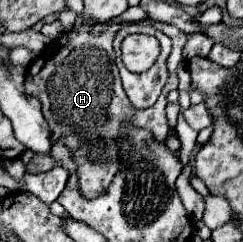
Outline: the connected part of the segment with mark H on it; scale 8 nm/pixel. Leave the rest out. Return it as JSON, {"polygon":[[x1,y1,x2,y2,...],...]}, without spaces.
{"polygon":[[83,24,77,32,69,30,63,32,57,40,53,40,41,56,35,58,31,64,27,78,25,78,25,92,33,98,37,98,43,106,43,116,49,124,49,134,51,142,55,144,57,140,65,144,77,164,77,174,79,174,79,192,83,198,91,200,97,198,105,192,105,188,113,182,115,172,119,170,121,156,119,156,119,146,117,138,121,134,121,126,133,126,133,128,145,128,153,134,153,140,159,144,165,144,169,126,165,118,165,106,167,106,167,94,177,88,179,78,177,78,177,66,183,60,183,46,187,42,187,36,173,26,161,24,161,30,173,40,173,52,167,60,169,68,169,82,165,84,159,100,145,108,145,110,135,110,123,88,121,88,121,78,115,66,115,52,113,52,113,38,117,34,117,26,113,24,107,28,101,36,93,36,89,28]]}

